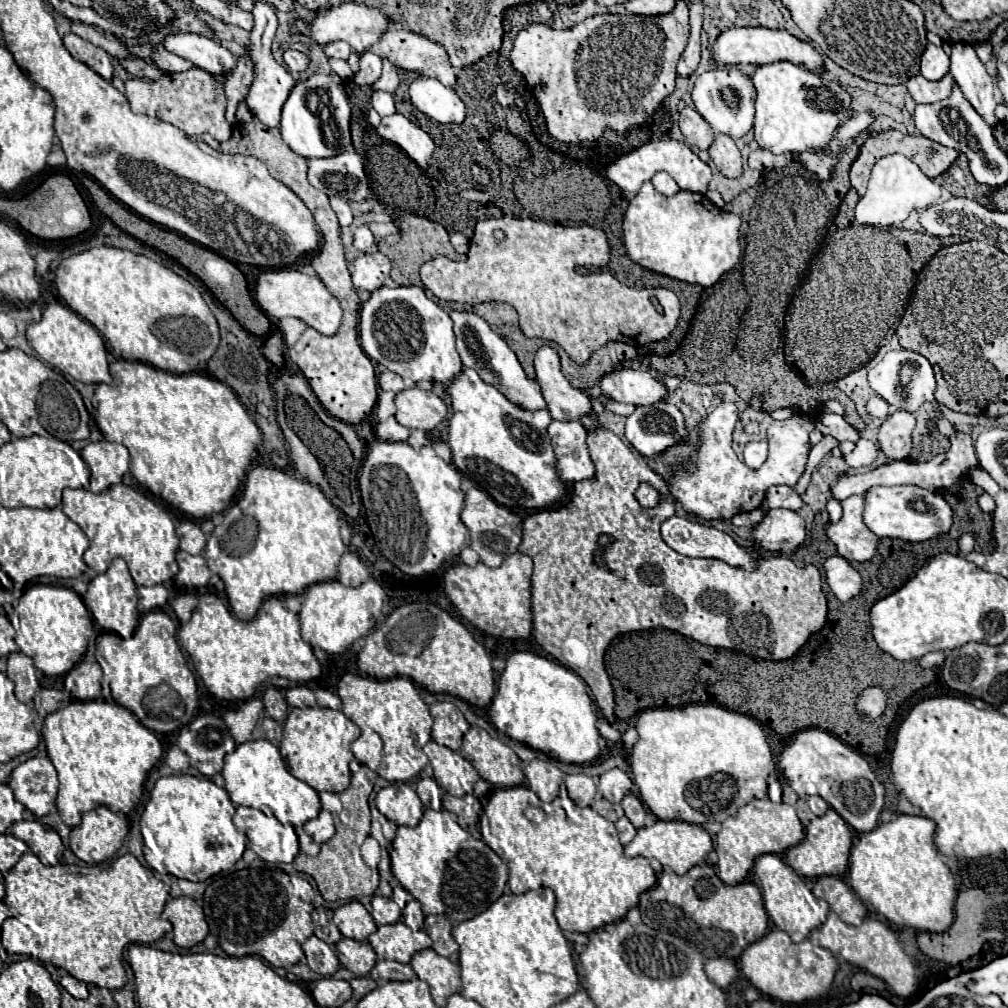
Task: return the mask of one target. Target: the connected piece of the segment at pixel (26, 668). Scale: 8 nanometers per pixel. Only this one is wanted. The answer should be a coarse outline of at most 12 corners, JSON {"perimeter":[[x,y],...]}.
{"perimeter":[[22,652],[8,658],[14,694],[28,704],[40,690],[32,658]]}

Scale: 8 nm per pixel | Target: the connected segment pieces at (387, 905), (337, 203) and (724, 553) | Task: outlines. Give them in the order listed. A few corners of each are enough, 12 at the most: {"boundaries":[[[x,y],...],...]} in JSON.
{"boundaries":[[[386,896],[372,898],[372,918],[378,926],[396,924],[402,910]],[[330,198],[340,226],[352,224],[352,210],[346,200]],[[668,518],[662,540],[682,556],[750,570],[764,556],[710,524]]]}

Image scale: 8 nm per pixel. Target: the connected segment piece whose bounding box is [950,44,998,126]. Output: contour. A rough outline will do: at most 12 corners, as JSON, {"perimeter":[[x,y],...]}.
{"perimeter":[[954,44],[950,74],[966,100],[996,126],[996,80],[970,44]]}

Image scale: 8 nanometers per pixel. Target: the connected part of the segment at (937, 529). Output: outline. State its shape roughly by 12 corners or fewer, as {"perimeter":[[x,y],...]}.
{"perimeter":[[874,486],[864,522],[880,538],[946,534],[952,508],[918,486]]}

